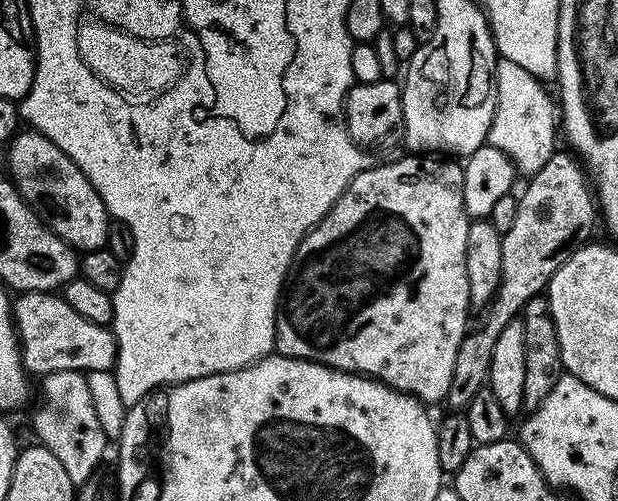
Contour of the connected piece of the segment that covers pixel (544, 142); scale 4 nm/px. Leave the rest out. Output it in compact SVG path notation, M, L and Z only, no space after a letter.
M498 60L495 74L497 83L497 106L489 128L488 144L495 146L503 155L513 160L518 174L532 175L551 159L555 152L553 145L559 141L559 117L555 112L555 101L549 98L542 82L531 71L523 71L519 63Z

